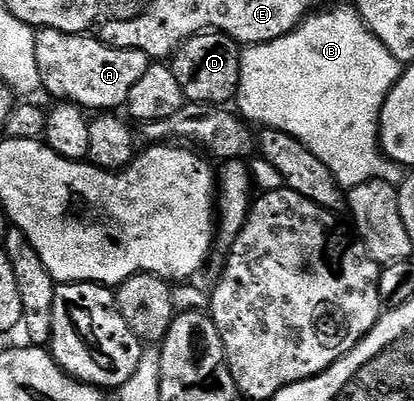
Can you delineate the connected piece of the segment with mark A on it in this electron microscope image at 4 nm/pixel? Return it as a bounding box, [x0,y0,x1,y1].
[35,28,149,110]

